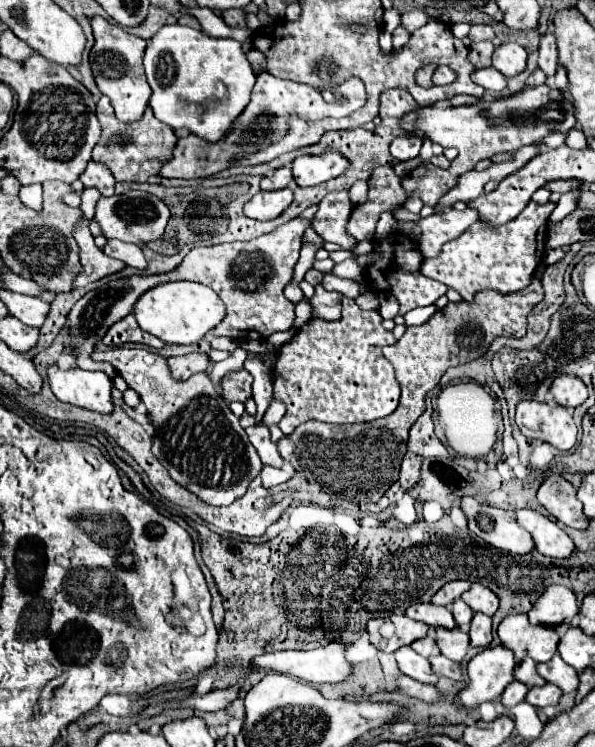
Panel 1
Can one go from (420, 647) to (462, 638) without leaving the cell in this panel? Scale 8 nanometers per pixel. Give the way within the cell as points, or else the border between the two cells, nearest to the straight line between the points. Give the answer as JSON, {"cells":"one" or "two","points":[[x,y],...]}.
{"cells":"two","points":[[432,631],[433,634],[435,634],[436,643],[440,648],[441,654]]}

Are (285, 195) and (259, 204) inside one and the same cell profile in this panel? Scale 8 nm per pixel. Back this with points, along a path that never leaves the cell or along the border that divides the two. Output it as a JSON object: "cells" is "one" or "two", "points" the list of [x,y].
{"cells":"one","points":[[259,206]]}

